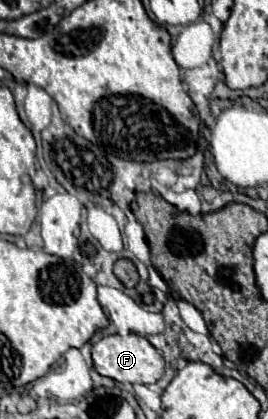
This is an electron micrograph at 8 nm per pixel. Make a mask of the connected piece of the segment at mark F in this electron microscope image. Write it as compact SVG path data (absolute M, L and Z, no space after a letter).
M106 335L102 337L96 345L92 345L92 359L94 359L94 369L110 377L118 383L156 383L164 375L164 359L160 353L150 345L148 339L140 335Z

